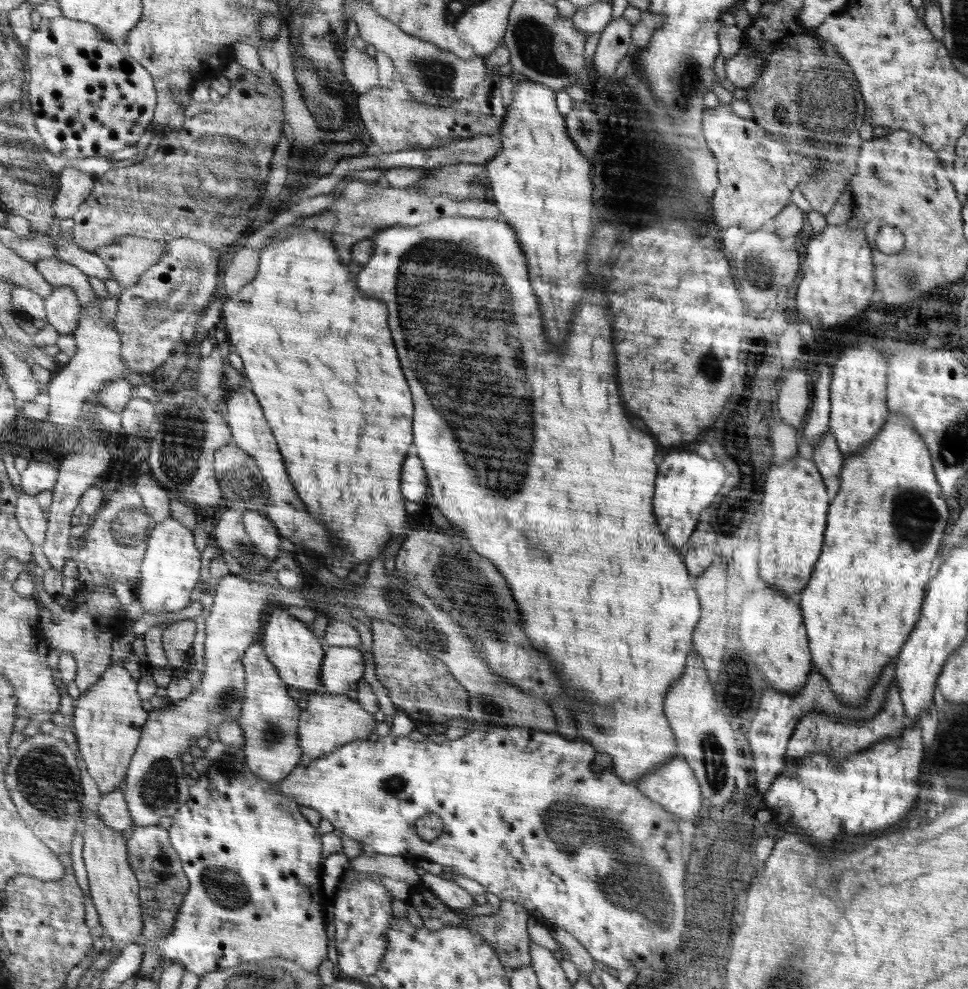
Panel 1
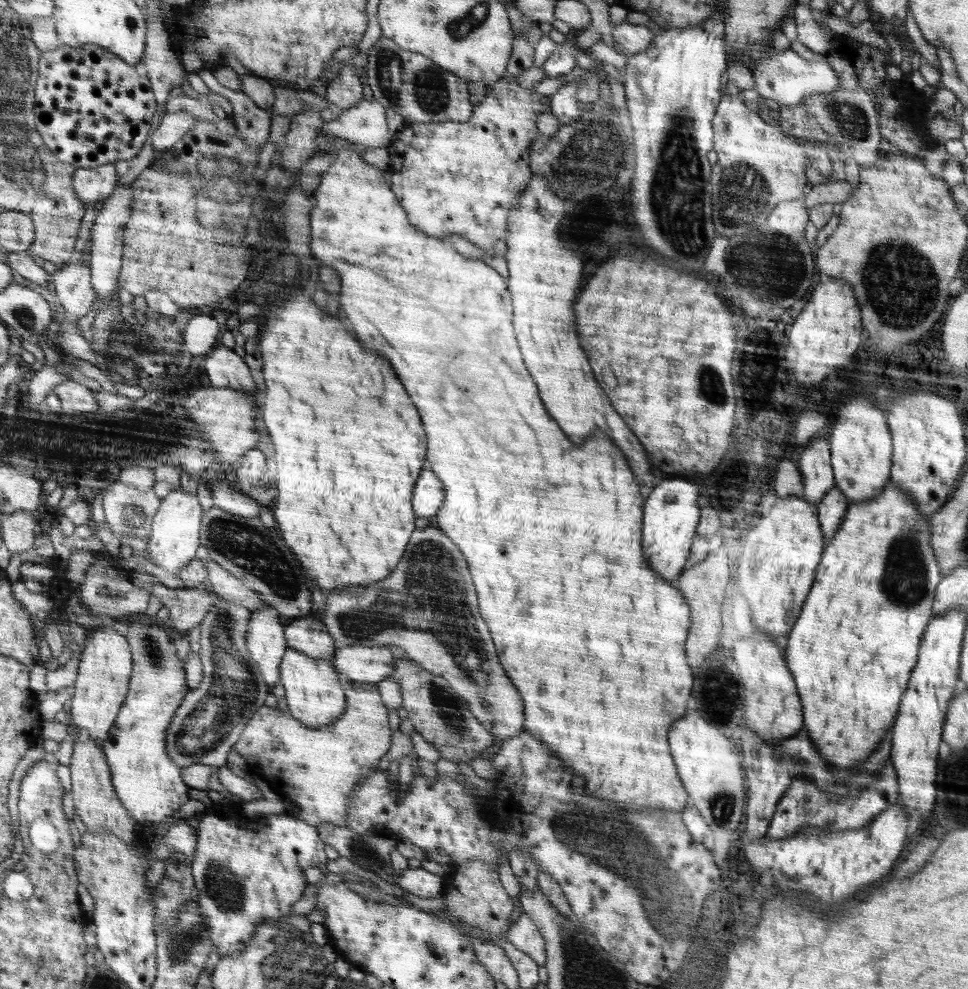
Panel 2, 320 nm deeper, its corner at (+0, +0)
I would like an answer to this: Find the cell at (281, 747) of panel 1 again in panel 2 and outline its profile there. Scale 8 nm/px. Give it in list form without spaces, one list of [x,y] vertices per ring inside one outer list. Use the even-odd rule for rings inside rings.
[[[260,607],[250,618],[247,649],[258,663],[269,690],[282,680],[280,665],[286,654],[284,631],[274,607]]]

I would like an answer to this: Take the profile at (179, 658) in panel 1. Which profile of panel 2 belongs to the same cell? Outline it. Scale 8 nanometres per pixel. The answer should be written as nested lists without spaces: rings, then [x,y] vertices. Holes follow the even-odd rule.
[[[135,572],[132,583],[159,598],[170,613],[167,626],[177,636],[188,635],[192,628],[202,624],[218,597],[215,591],[208,591],[205,584],[172,589],[160,583],[157,576],[143,572]]]

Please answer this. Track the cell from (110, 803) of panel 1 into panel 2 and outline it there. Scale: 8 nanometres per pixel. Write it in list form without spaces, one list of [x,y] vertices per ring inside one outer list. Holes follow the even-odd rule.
[[[142,618],[128,622],[124,636],[132,642],[131,654],[136,654],[136,678],[132,678],[132,694],[127,694],[128,702],[124,702],[120,718],[116,718],[112,738],[102,744],[116,794],[138,823],[160,823],[189,801],[190,787],[182,780],[181,768],[168,758],[167,751],[167,729],[190,693],[184,666],[166,636],[167,630],[168,626],[150,626],[150,622]]]

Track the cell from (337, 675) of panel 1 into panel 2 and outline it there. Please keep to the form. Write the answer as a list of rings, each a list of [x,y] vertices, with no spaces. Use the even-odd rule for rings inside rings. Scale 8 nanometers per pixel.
[[[346,646],[335,652],[335,668],[353,684],[377,684],[393,673],[395,658],[389,647]]]

